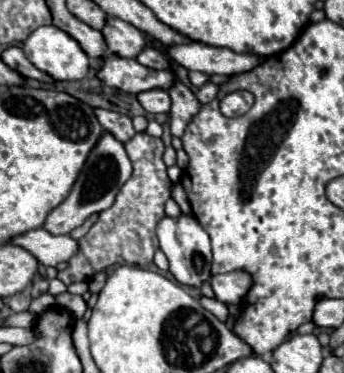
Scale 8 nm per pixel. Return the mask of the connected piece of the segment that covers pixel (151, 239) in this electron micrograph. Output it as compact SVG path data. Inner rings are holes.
M137 133L125 143L127 155L133 163L133 175L117 193L115 203L99 213L97 223L79 239L79 251L67 261L67 269L59 271L59 279L65 285L93 279L101 269L109 269L119 263L147 267L153 261L153 253L159 249L155 227L165 215L165 201L171 197L171 181L167 177L167 167L163 163L165 145L161 139L147 133Z

